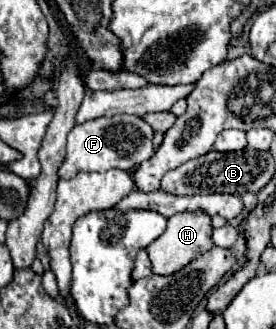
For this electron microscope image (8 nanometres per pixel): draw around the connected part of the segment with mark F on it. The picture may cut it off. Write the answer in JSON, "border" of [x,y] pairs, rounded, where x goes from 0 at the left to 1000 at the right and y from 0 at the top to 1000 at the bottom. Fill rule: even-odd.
{"border":[[[424,347],[395,359],[344,359],[301,377],[279,377],[250,401],[243,474],[214,511],[221,541],[264,541],[279,523],[380,523],[402,511],[482,517],[518,486],[540,486],[562,468],[554,444],[554,389],[504,353]]]}

